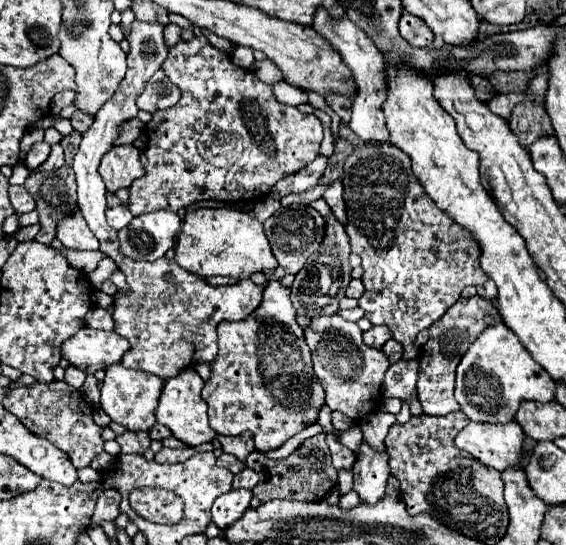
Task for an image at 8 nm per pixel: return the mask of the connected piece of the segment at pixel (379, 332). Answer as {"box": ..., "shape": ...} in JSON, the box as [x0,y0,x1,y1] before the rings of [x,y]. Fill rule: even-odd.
{"box":[364,326,392,348],"shape":[[[372,326],[368,332],[364,332],[364,344],[372,346],[372,348],[382,348],[382,344],[390,338],[392,338],[392,334],[386,326]]]}

